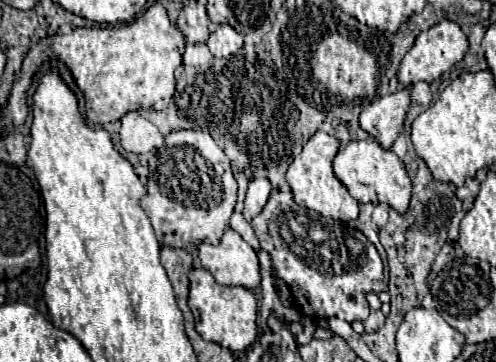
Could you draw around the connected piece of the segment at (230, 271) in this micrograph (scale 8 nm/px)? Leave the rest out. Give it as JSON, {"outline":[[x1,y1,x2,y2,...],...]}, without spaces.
{"outline":[[226,228,220,244,198,244,198,258,218,284,256,288,260,284,258,256,238,232]]}

